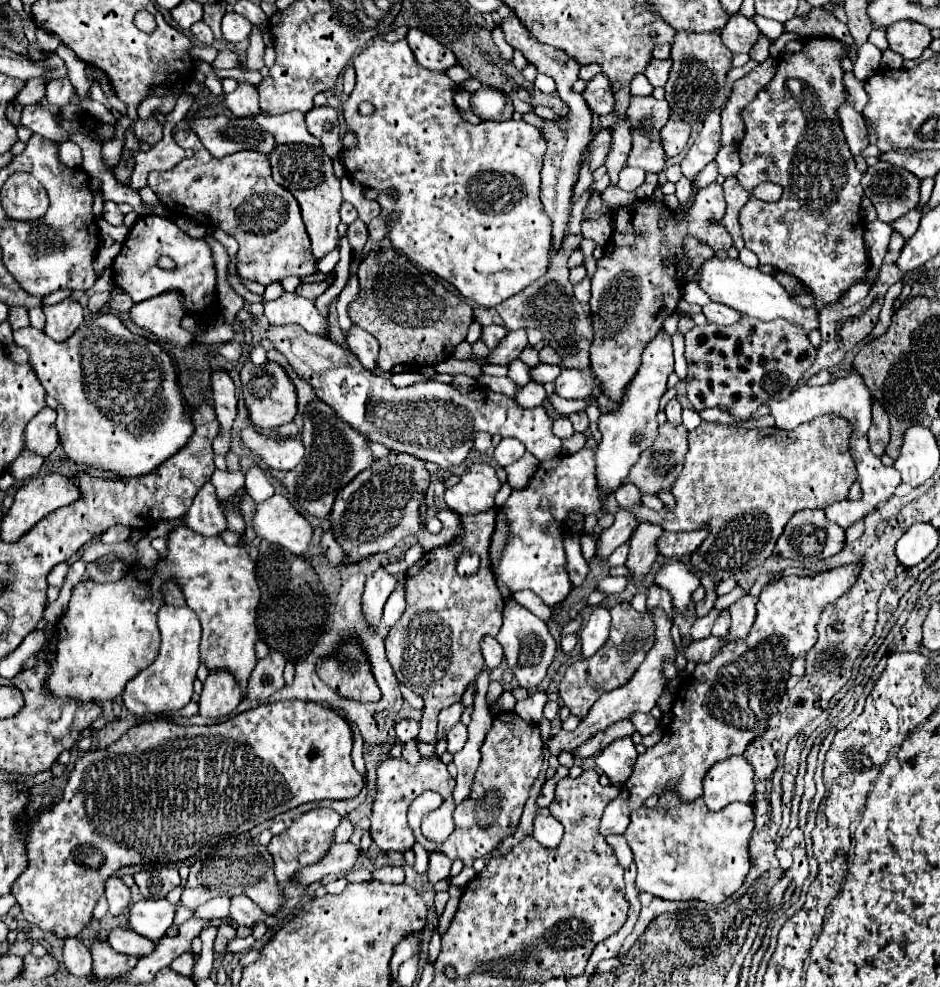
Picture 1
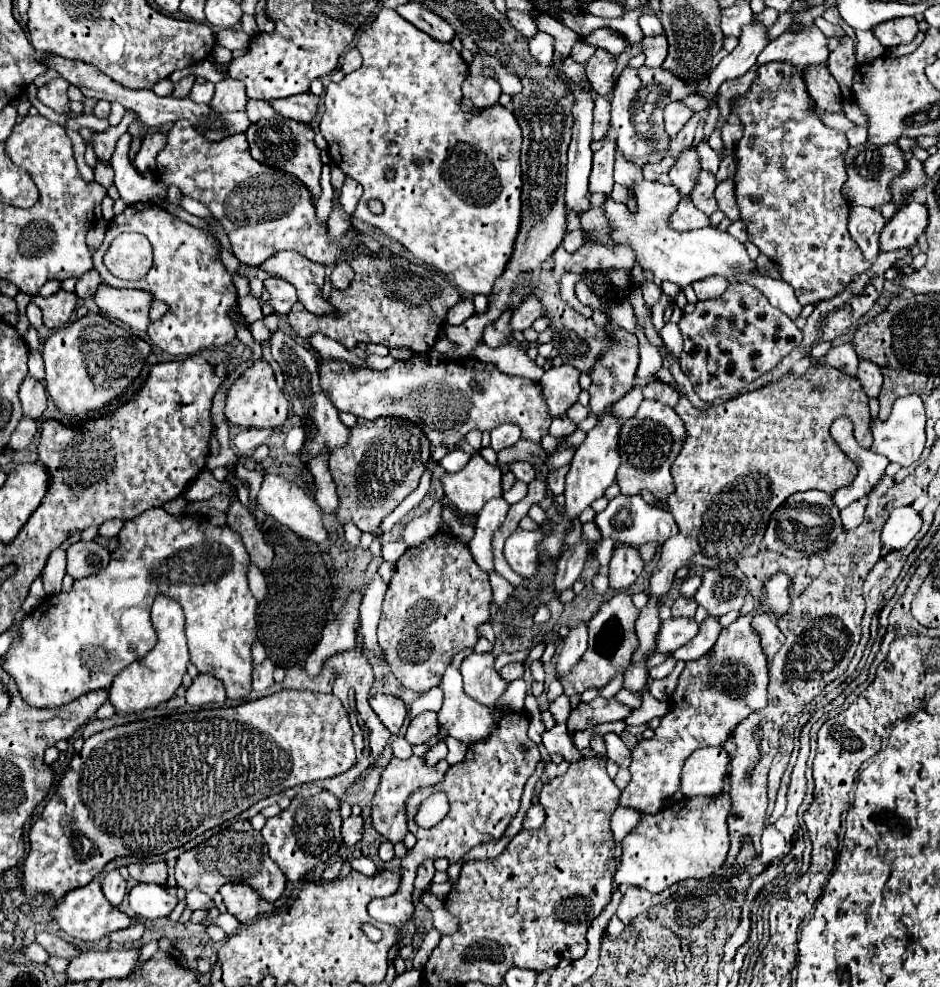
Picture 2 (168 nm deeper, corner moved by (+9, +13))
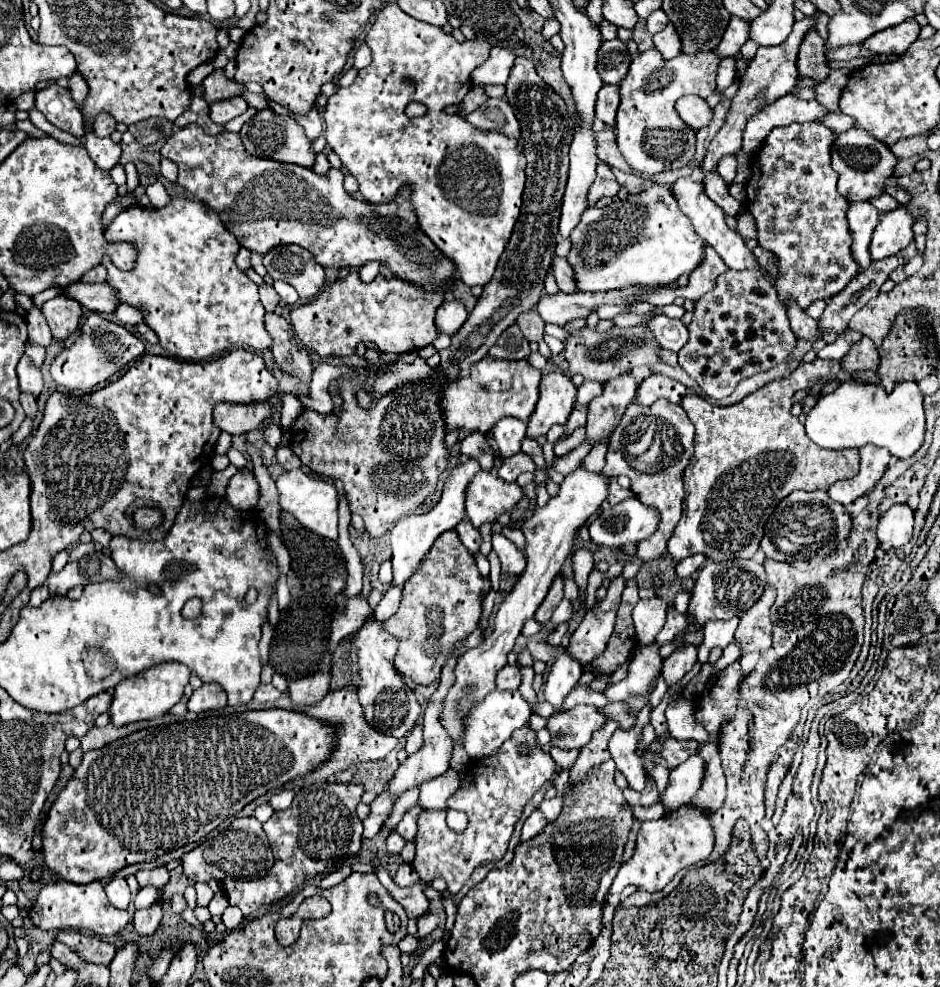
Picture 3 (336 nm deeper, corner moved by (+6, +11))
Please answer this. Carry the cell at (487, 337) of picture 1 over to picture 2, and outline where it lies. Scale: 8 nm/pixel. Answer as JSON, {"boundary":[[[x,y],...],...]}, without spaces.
{"boundary":[[[503,311],[503,315],[495,323],[489,323],[485,327],[483,341],[489,347],[501,347],[501,345],[505,345],[505,337],[511,335],[511,331],[509,331],[509,317],[511,317],[511,313]]]}

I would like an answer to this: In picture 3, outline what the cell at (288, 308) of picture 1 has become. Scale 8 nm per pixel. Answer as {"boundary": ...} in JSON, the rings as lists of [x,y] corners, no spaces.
{"boundary":[[[274,281],[274,289],[276,289],[276,293],[288,303],[288,305],[294,305],[294,303],[298,303],[298,293],[296,293],[296,289],[290,285],[290,283],[286,283],[286,281]]]}

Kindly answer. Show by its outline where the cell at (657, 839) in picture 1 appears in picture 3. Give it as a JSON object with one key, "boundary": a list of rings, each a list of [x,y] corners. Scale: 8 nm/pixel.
{"boundary":[[[686,805],[656,821],[644,821],[638,831],[634,857],[618,869],[610,893],[620,893],[626,885],[636,885],[638,889],[650,893],[662,891],[680,869],[708,861],[712,849],[714,849],[712,825],[708,821],[708,813],[698,807]]]}

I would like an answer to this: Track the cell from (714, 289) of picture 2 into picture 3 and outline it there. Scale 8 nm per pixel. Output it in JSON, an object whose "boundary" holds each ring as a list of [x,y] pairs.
{"boundary":[[[706,245],[706,261],[702,261],[702,265],[698,265],[698,269],[694,269],[694,273],[690,273],[688,285],[678,287],[676,295],[690,299],[690,301],[698,301],[704,293],[708,293],[716,285],[716,277],[722,275],[726,269],[728,267],[718,257],[718,253],[714,253],[714,249],[710,249],[710,245]]]}

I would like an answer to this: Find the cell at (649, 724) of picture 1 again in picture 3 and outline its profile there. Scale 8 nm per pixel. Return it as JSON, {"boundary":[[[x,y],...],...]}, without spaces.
{"boundary":[[[576,705],[564,713],[554,713],[548,717],[546,729],[550,731],[552,747],[560,749],[578,749],[584,747],[592,731],[600,729],[606,721],[606,715],[598,713],[596,707]]]}

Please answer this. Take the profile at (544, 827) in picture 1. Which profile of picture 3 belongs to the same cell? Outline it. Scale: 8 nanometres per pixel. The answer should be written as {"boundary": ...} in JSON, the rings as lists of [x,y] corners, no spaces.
{"boundary":[[[534,811],[526,821],[524,821],[524,827],[522,827],[522,841],[530,841],[532,837],[536,837],[546,825],[546,819],[542,815],[542,811]]]}

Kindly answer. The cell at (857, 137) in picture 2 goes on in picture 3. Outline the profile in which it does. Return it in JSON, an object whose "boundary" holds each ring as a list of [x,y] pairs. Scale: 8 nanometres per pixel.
{"boundary":[[[828,113],[822,119],[818,119],[818,123],[830,127],[834,133],[842,133],[842,131],[846,131],[846,129],[850,129],[854,125],[854,121],[850,117],[846,117],[846,115],[842,115],[842,113]]]}

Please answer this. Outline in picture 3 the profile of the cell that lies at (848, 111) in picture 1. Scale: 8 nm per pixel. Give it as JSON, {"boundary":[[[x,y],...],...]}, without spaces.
{"boundary":[[[812,27],[806,33],[806,37],[802,39],[796,67],[798,67],[800,75],[812,77],[820,83],[828,77],[830,69],[828,69],[828,61],[826,61],[826,55],[824,55],[824,39],[818,35],[816,27]]]}

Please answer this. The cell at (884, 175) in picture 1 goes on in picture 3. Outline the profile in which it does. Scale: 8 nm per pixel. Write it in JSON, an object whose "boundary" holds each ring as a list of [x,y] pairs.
{"boundary":[[[852,127],[846,133],[838,133],[834,145],[830,149],[832,155],[832,169],[840,175],[838,191],[848,201],[868,201],[870,197],[878,197],[884,191],[884,183],[892,177],[896,157],[890,153],[886,145],[874,139],[866,129]]]}

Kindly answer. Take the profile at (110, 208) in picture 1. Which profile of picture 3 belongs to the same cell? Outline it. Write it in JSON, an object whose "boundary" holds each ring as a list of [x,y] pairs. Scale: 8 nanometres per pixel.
{"boundary":[[[84,133],[84,147],[100,169],[112,169],[120,159],[120,145],[114,143],[110,137]]]}

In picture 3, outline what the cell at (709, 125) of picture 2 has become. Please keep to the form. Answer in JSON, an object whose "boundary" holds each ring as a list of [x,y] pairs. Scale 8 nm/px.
{"boundary":[[[726,57],[718,65],[718,77],[716,77],[716,89],[724,91],[736,77],[736,57]]]}

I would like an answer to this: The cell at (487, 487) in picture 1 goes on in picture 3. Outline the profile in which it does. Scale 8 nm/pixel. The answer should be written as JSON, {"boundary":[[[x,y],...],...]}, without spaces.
{"boundary":[[[478,471],[466,489],[466,515],[480,529],[484,523],[494,523],[504,511],[512,511],[524,497],[524,487],[506,483],[490,471]]]}

